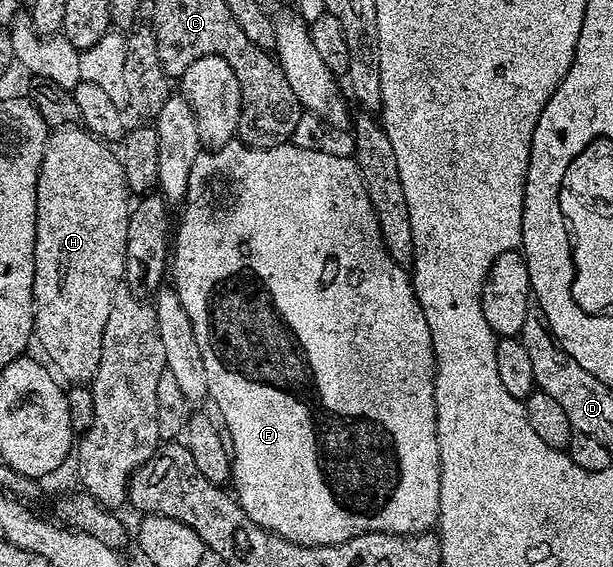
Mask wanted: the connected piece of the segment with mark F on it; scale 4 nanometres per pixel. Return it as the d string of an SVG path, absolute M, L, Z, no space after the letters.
M238 139L218 146L214 151L200 152L192 169L189 171L187 196L182 202L183 218L179 221L179 230L173 233L173 252L169 257L169 277L173 280L173 288L180 297L181 307L185 309L192 324L193 335L200 351L201 362L204 364L205 379L207 380L207 397L219 408L223 416L223 425L231 436L229 456L231 464L230 480L235 483L234 496L250 521L283 537L297 545L340 545L343 541L353 539L366 533L401 533L414 535L430 530L439 520L439 452L437 451L437 427L435 426L435 356L433 355L433 339L429 335L429 323L425 323L425 315L415 298L415 290L408 274L396 258L387 253L385 243L381 239L381 231L377 219L373 215L373 207L369 203L369 195L365 195L365 187L361 183L361 175L357 171L354 160L350 156L338 157L335 153L322 153L319 149L306 149L303 145L288 143L269 147L268 149L253 149L244 145Z

